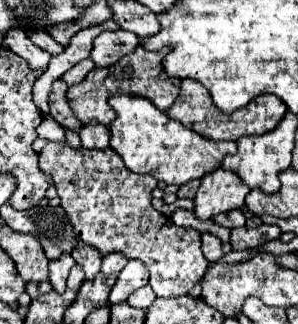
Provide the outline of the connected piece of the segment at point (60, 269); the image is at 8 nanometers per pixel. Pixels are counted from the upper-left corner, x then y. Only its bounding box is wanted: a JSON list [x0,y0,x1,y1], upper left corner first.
[48,254,76,294]

